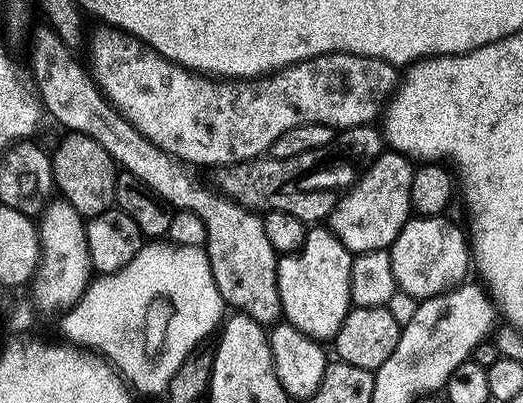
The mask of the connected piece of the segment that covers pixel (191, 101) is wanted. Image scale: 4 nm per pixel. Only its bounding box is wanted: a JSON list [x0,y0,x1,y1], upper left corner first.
[92,30,398,166]

